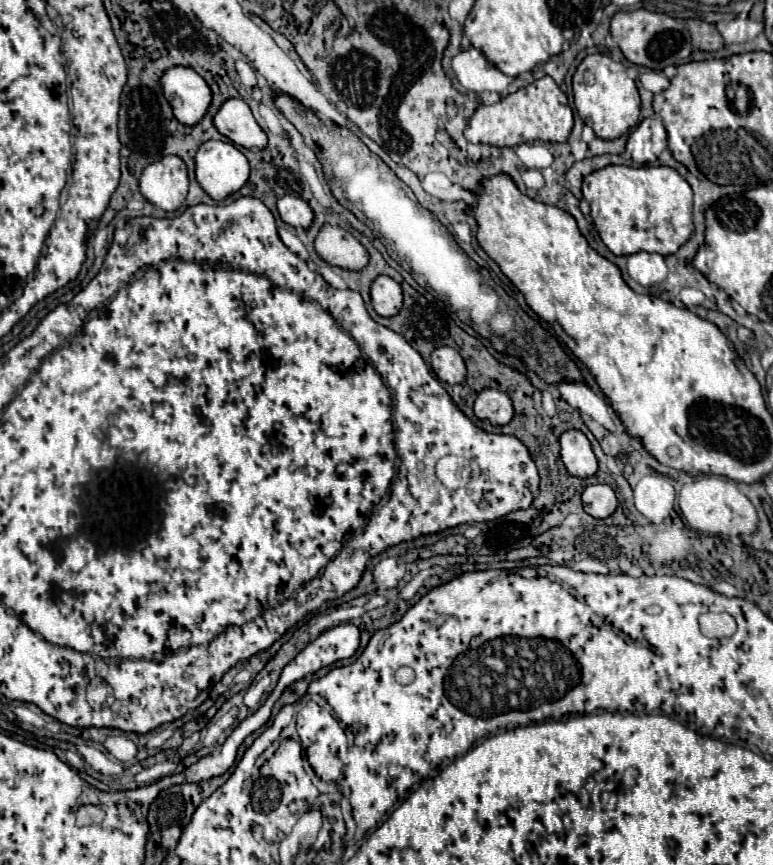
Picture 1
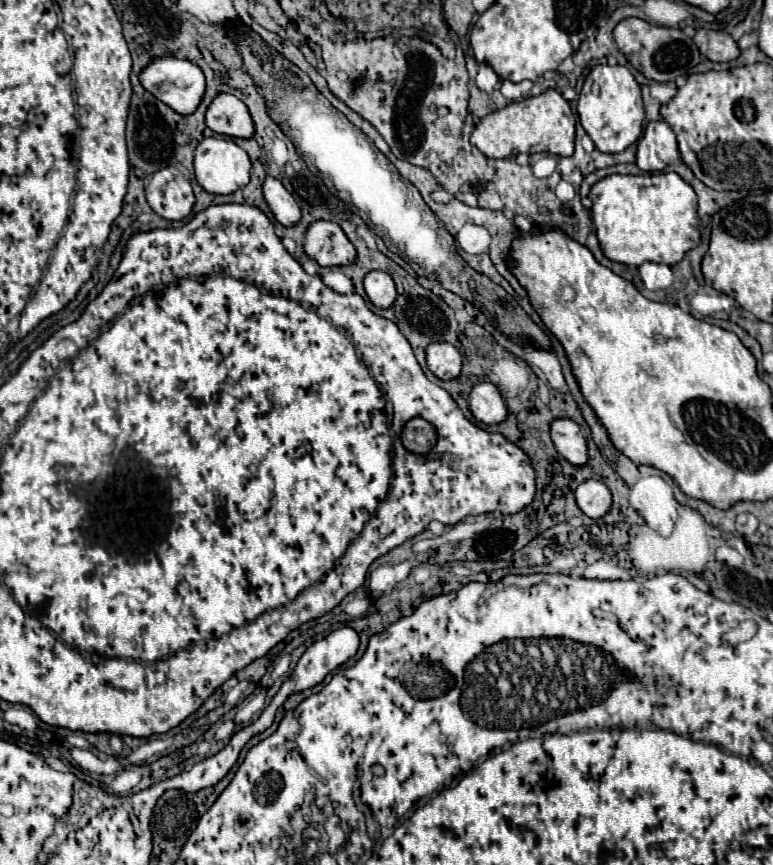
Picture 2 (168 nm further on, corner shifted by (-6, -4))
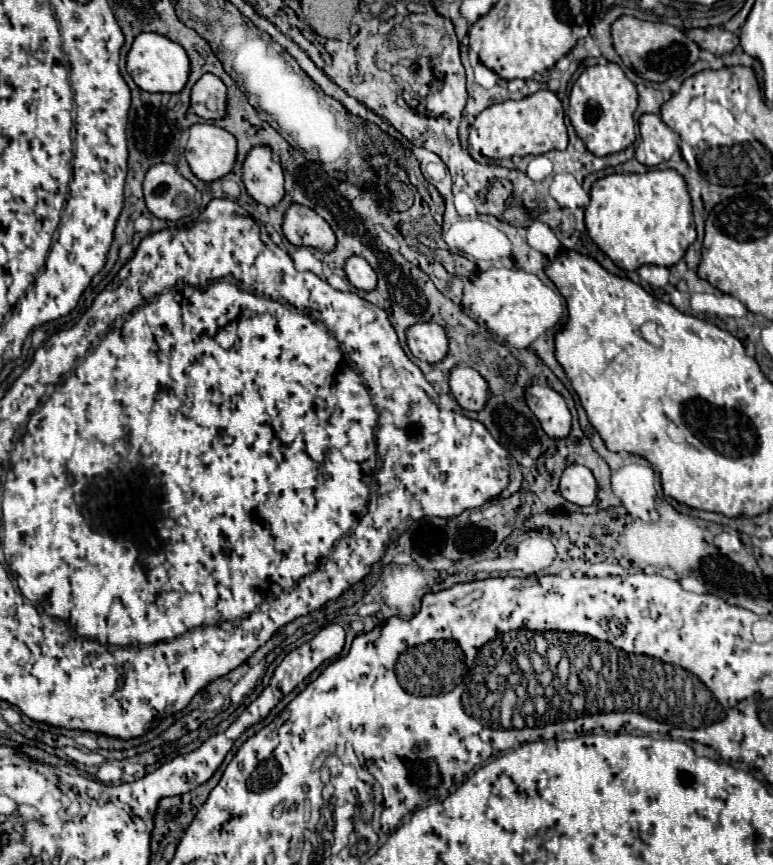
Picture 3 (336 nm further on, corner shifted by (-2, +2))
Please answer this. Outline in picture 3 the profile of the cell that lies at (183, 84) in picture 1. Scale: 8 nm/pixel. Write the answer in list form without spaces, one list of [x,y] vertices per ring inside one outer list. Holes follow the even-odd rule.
[[[140,32],[134,42],[132,48],[128,52],[126,58],[126,70],[132,76],[132,80],[136,82],[136,86],[140,86],[146,92],[180,92],[188,80],[188,72],[190,72],[190,60],[184,52],[184,48],[176,42],[172,42],[170,38],[156,34],[156,32]]]

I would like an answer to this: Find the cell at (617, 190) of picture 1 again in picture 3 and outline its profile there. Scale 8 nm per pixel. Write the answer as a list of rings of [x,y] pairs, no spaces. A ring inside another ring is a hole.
[[[648,170],[644,174],[610,174],[610,176],[604,176],[600,180],[596,180],[592,184],[592,190],[590,190],[590,204],[586,208],[586,230],[592,238],[592,242],[622,270],[638,270],[640,266],[644,264],[656,264],[656,266],[674,266],[682,260],[686,248],[696,240],[696,228],[694,228],[694,220],[692,220],[692,204],[690,204],[690,194],[688,194],[688,188],[686,188],[686,182],[684,178],[676,172],[676,170]]]

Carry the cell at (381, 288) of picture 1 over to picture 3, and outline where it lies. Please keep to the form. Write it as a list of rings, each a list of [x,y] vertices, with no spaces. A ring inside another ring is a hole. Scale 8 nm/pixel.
[[[350,256],[344,262],[344,272],[346,272],[346,278],[350,280],[350,284],[358,290],[370,290],[376,284],[374,270],[360,256]]]

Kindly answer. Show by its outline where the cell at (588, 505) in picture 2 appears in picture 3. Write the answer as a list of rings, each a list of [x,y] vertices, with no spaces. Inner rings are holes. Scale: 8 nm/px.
[[[580,464],[568,466],[560,476],[560,494],[578,506],[590,506],[596,500],[594,474]]]

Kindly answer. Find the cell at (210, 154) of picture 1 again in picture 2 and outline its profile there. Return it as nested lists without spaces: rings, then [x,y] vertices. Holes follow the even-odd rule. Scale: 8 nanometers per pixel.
[[[204,138],[194,152],[194,170],[198,184],[210,194],[232,194],[250,182],[252,162],[248,154],[228,138]]]

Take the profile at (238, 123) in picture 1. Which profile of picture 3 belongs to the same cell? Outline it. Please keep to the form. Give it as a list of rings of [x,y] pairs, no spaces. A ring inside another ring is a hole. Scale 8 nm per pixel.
[[[214,74],[200,76],[200,80],[192,88],[190,104],[192,104],[192,110],[206,120],[222,118],[222,112],[226,112],[226,86],[224,86],[224,82]]]

